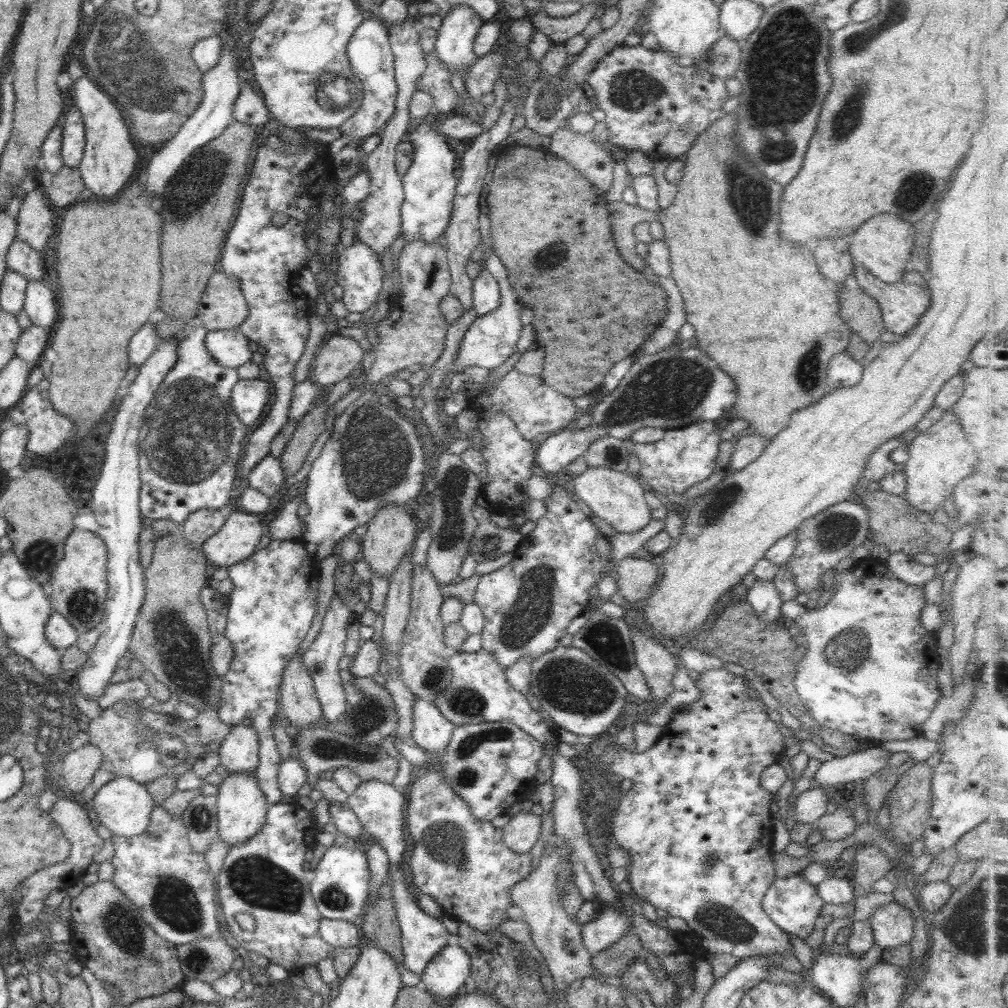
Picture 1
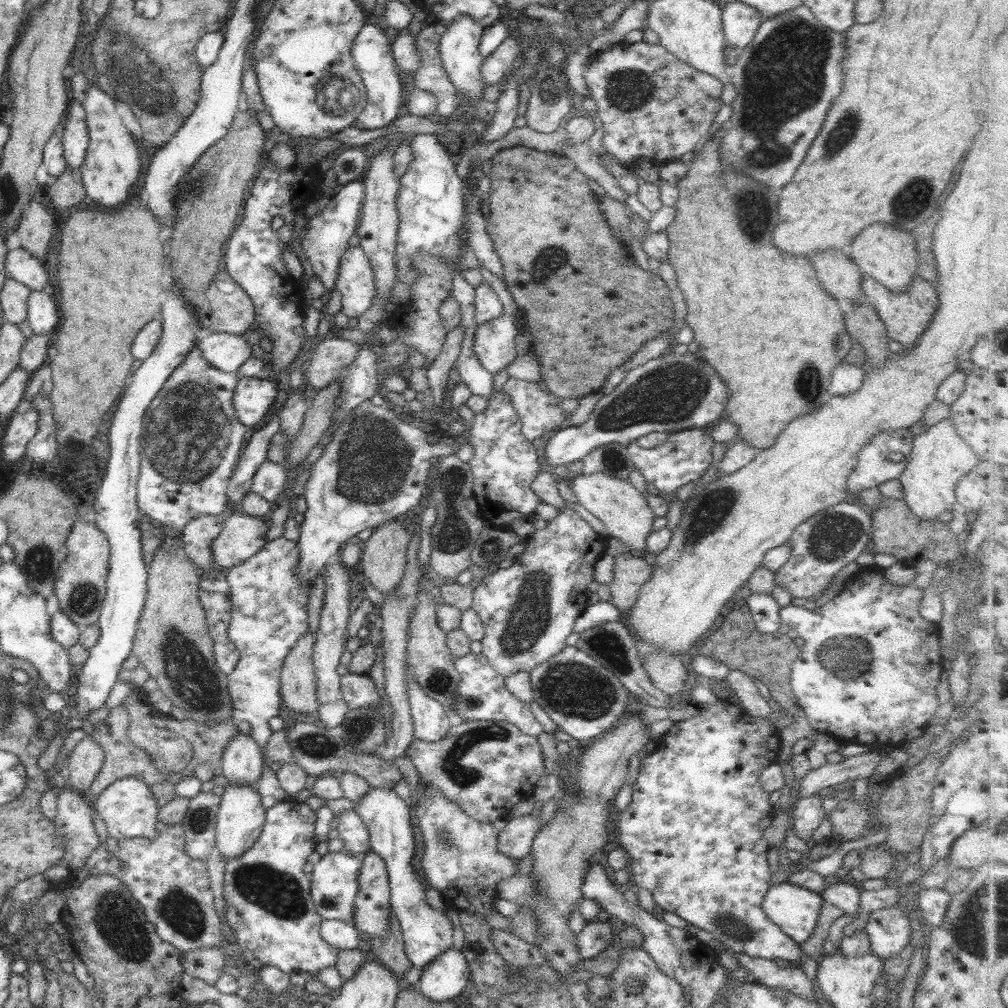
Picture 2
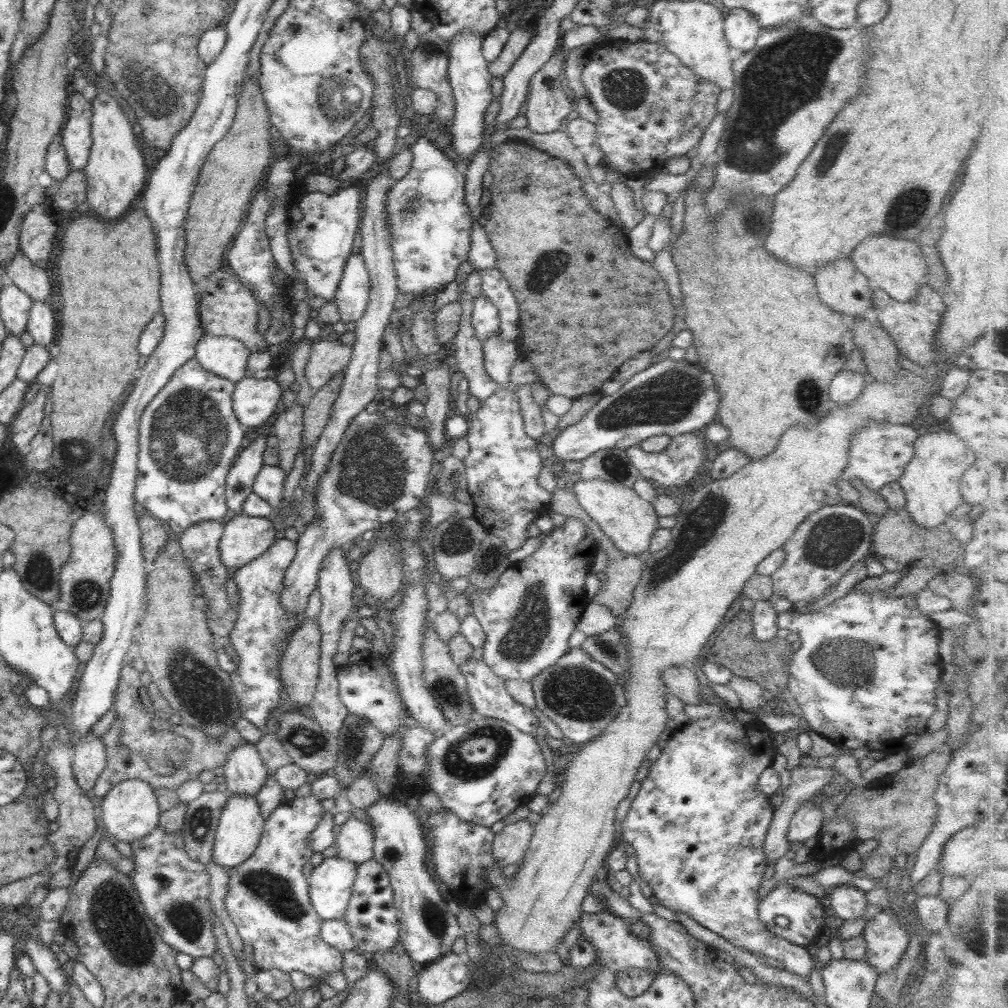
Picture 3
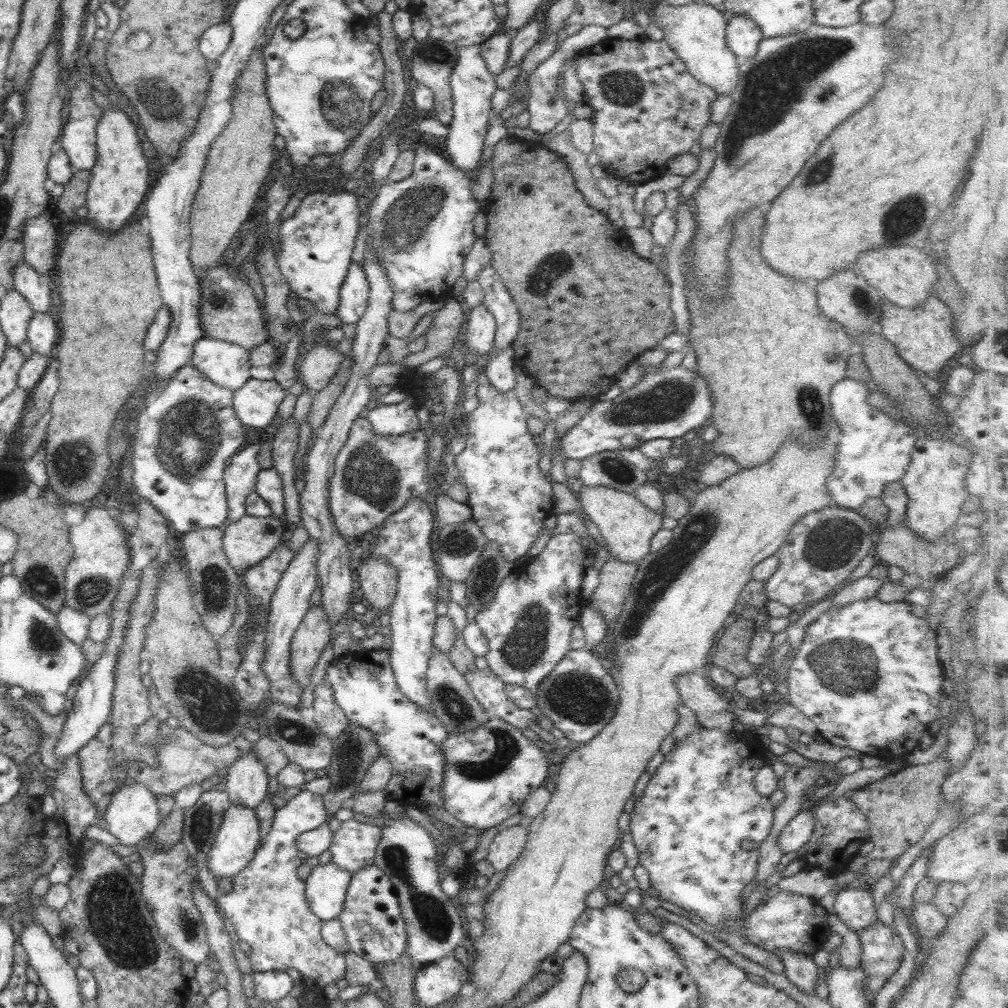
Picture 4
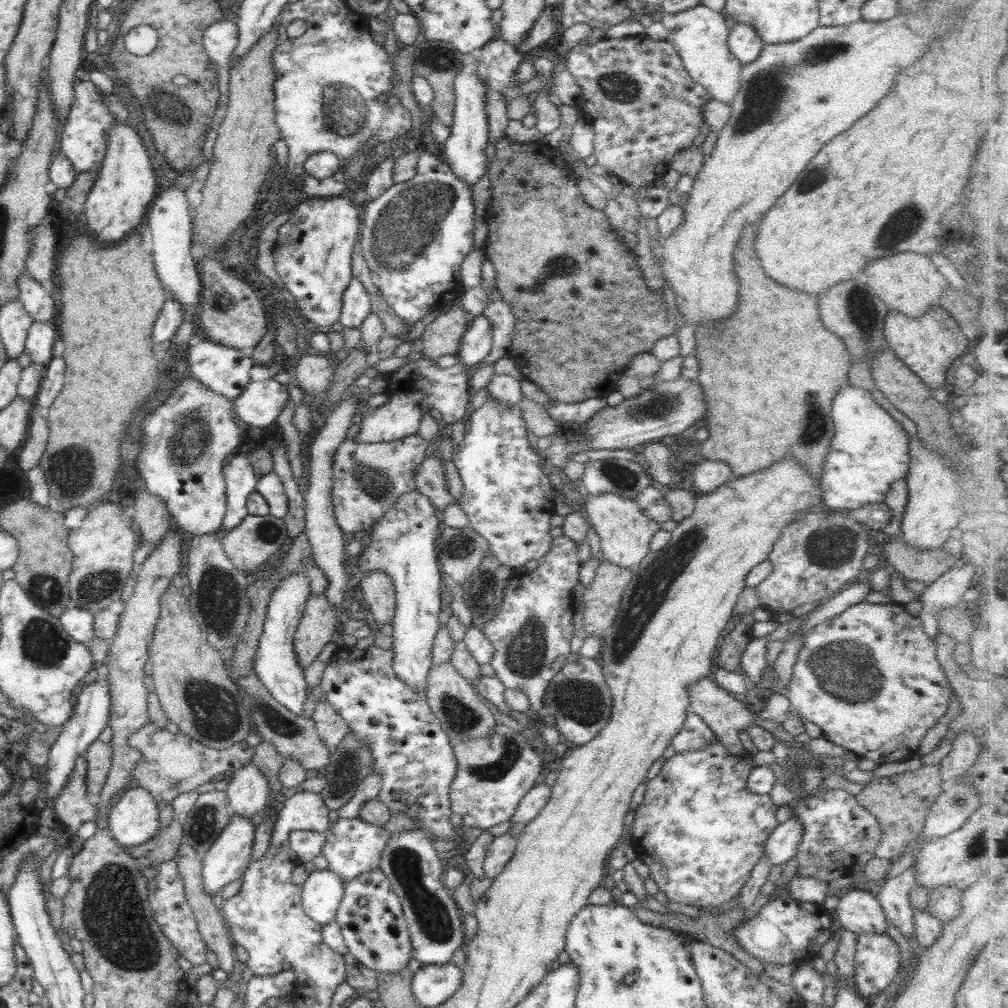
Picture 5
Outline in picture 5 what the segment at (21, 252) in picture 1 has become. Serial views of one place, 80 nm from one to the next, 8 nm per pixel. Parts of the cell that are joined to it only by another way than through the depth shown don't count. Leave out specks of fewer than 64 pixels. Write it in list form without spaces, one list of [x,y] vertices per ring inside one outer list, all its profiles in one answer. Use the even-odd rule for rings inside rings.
[[[24,273],[17,282],[19,301],[24,310],[36,322],[51,322],[57,310],[49,288],[35,281],[28,273]]]

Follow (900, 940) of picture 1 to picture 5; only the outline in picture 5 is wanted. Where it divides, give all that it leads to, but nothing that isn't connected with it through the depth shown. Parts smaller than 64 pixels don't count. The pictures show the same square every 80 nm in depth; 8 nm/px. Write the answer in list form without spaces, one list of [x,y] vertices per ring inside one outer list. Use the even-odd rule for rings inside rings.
[[[886,933],[857,935],[854,986],[859,994],[878,995],[892,983],[901,966],[898,945]]]

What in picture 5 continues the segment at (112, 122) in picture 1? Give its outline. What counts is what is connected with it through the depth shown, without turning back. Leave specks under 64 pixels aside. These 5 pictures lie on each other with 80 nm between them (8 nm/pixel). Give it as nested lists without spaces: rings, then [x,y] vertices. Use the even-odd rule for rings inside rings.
[[[116,122],[108,132],[104,164],[97,170],[98,177],[85,202],[86,220],[92,236],[110,244],[124,240],[130,232],[142,230],[144,213],[156,198],[156,174],[152,170],[153,152],[144,144],[136,130],[124,122]]]

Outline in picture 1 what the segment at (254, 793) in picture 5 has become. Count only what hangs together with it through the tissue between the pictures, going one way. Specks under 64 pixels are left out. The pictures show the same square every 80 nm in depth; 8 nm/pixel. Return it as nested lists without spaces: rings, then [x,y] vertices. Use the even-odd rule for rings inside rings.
[[[233,725],[220,746],[219,756],[229,775],[254,775],[259,765],[259,744],[251,725]]]

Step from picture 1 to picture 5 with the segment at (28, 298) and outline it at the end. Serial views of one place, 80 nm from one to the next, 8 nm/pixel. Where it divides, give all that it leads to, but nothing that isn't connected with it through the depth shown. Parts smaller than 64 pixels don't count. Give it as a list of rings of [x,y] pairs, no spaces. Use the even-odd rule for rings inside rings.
[[[33,321],[25,340],[25,352],[30,354],[32,363],[45,365],[52,360],[52,348],[58,338],[56,334],[51,322]]]

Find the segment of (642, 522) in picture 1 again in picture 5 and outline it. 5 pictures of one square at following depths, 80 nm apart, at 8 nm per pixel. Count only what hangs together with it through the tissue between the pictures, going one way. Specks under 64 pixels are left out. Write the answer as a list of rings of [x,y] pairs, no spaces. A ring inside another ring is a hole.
[[[612,492],[602,494],[584,493],[585,503],[583,514],[590,526],[596,530],[600,537],[601,550],[604,552],[604,561],[624,567],[636,568],[650,550],[649,544],[652,537],[660,530],[660,523],[649,519],[638,506],[635,500],[624,498]]]

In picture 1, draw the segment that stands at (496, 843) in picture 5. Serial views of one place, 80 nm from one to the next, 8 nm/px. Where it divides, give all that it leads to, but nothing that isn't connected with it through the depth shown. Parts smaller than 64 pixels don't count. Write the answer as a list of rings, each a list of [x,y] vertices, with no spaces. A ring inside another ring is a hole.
[[[521,811],[503,828],[504,844],[515,853],[528,853],[540,838],[542,817],[531,811]]]

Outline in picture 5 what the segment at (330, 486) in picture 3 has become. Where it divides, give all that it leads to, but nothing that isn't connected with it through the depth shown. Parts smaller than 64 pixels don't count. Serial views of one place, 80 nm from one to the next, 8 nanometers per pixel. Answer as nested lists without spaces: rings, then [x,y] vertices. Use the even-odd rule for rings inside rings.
[[[353,424],[347,432],[344,442],[336,449],[333,456],[333,511],[338,526],[346,534],[354,532],[369,532],[380,520],[384,513],[390,510],[396,501],[407,492],[417,490],[415,476],[420,463],[432,449],[430,442],[424,440],[418,433],[405,436],[403,439],[391,440],[383,443],[361,443],[355,438],[360,432],[361,424]],[[292,573],[281,577],[272,592],[267,606],[263,630],[254,659],[254,670],[267,691],[291,713],[305,716],[304,703],[307,700],[307,683],[304,670],[298,665],[294,650],[294,634],[302,619],[306,601],[310,596],[309,580],[304,573]]]

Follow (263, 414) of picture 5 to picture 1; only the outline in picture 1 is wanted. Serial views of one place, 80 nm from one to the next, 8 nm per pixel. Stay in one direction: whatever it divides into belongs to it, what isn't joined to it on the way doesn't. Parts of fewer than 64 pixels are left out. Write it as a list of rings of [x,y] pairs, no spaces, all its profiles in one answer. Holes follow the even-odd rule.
[[[265,378],[239,379],[231,392],[232,408],[242,424],[254,424],[271,398],[271,384]]]

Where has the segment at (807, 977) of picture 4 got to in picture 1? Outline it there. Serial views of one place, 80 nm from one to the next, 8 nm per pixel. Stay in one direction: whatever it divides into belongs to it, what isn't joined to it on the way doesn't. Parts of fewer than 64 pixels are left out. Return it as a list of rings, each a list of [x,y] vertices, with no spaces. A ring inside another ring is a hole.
[[[725,668],[702,672],[695,683],[700,689],[700,698],[691,705],[684,705],[675,710],[671,722],[665,726],[663,736],[657,744],[639,754],[627,749],[605,747],[602,759],[605,766],[609,768],[609,772],[613,772],[615,776],[622,776],[624,779],[629,778],[633,782],[633,787],[630,790],[620,794],[619,806],[612,821],[612,832],[616,842],[631,856],[630,864],[627,867],[628,883],[631,884],[631,889],[637,894],[640,902],[648,902],[658,910],[665,910],[670,916],[678,916],[685,920],[692,930],[691,934],[702,938],[701,946],[709,954],[722,952],[743,959],[744,957],[792,952],[792,943],[788,939],[788,933],[766,914],[762,902],[768,887],[775,882],[776,878],[771,858],[773,852],[773,843],[771,842],[773,840],[773,814],[770,811],[772,794],[761,787],[761,772],[771,764],[778,762],[784,754],[786,750],[784,736],[780,733],[776,722],[768,717],[765,711],[767,706],[762,701],[751,699],[745,689],[745,682],[736,678],[732,672],[728,672]]]

